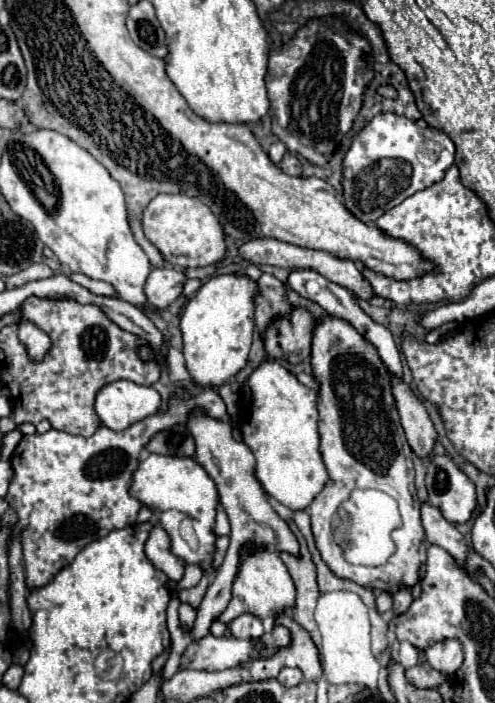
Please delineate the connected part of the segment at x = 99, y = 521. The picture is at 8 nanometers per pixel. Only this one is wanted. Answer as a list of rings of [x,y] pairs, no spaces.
[[[207,388],[199,392],[197,396],[189,396],[189,398],[171,394],[165,412],[147,416],[145,420],[139,420],[121,432],[113,432],[101,426],[93,436],[83,438],[83,436],[73,436],[73,434],[51,428],[45,434],[23,436],[23,440],[19,442],[19,446],[15,448],[11,456],[13,480],[7,492],[7,500],[9,500],[9,506],[17,510],[17,516],[19,516],[19,522],[15,524],[13,534],[21,534],[21,540],[23,540],[27,586],[31,588],[45,586],[59,570],[69,566],[73,558],[87,544],[105,538],[111,530],[119,530],[119,528],[127,528],[135,524],[141,504],[129,496],[129,484],[131,484],[131,474],[139,464],[141,446],[145,448],[149,438],[165,428],[171,428],[175,424],[187,424],[189,416],[195,410],[203,410],[205,416],[213,416],[217,420],[227,420],[227,412],[225,412],[225,404],[221,396],[215,390]]]

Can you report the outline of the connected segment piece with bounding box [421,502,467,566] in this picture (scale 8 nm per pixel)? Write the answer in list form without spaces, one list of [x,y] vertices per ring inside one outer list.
[[[421,502],[421,518],[423,518],[423,528],[425,536],[431,544],[437,544],[445,548],[461,566],[467,556],[467,542],[465,536],[441,516],[439,508],[433,508],[429,502]]]

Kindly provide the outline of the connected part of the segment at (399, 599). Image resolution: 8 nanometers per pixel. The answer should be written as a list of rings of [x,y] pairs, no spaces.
[[[399,590],[397,594],[393,594],[393,616],[401,616],[401,612],[409,610],[409,604],[413,602],[413,594],[411,590]]]

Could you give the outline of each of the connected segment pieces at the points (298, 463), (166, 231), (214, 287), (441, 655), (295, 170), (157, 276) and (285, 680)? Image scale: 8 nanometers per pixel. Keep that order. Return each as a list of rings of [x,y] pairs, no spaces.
[[[265,360],[253,372],[243,384],[243,400],[241,400],[241,434],[243,442],[249,446],[257,460],[257,480],[261,480],[261,486],[265,492],[269,492],[277,502],[291,510],[305,510],[313,502],[313,498],[325,488],[329,476],[325,472],[321,454],[319,454],[319,434],[317,434],[317,390],[311,390],[303,386],[295,372],[289,372],[275,360]]]
[[[159,194],[143,210],[141,222],[145,236],[173,266],[209,266],[217,264],[225,256],[227,244],[221,222],[217,220],[217,216],[213,216],[211,208],[201,204],[197,198],[189,198],[185,194]]]
[[[215,276],[207,280],[189,300],[179,316],[183,334],[183,354],[187,370],[197,386],[219,388],[227,384],[247,364],[253,340],[253,296],[257,284],[247,276]]]
[[[455,638],[433,644],[431,648],[425,650],[425,656],[435,670],[441,670],[447,674],[455,674],[457,668],[463,664],[463,648],[461,648],[461,642]]]
[[[285,154],[285,158],[283,158],[283,162],[279,164],[279,168],[281,168],[285,174],[289,174],[289,176],[303,176],[303,166],[301,166],[301,162],[299,162],[293,154]]]
[[[157,268],[151,270],[147,282],[145,282],[145,296],[147,296],[147,304],[151,308],[169,308],[169,304],[179,298],[183,284],[185,284],[185,274],[179,272],[177,268]]]
[[[283,668],[281,674],[277,676],[277,680],[283,686],[297,686],[299,682],[303,682],[303,672],[299,668]]]

